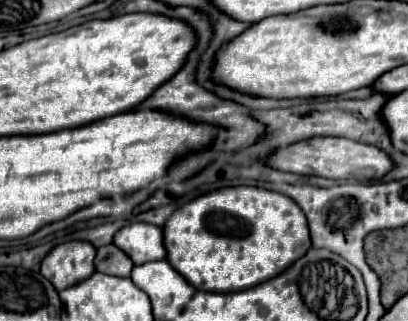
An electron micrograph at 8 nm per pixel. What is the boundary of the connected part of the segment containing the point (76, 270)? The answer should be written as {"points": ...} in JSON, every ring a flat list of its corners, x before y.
{"points":[[68,241,56,245,42,261,42,275,56,287,64,291,94,273,96,249,86,241]]}

